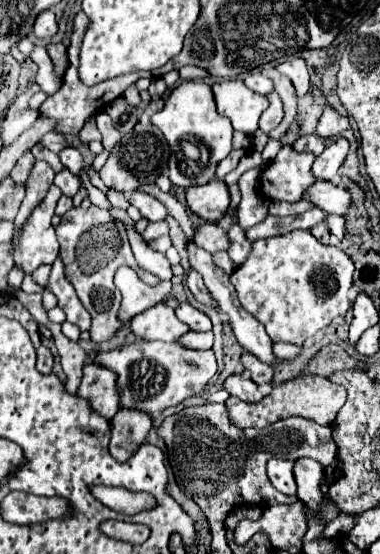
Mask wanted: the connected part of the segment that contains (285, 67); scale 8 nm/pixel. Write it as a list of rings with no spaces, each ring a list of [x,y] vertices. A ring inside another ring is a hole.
[[[295,57],[291,61],[277,65],[277,71],[287,75],[293,81],[293,85],[297,89],[297,97],[303,97],[309,91],[309,71],[307,71],[307,65],[301,57]]]

